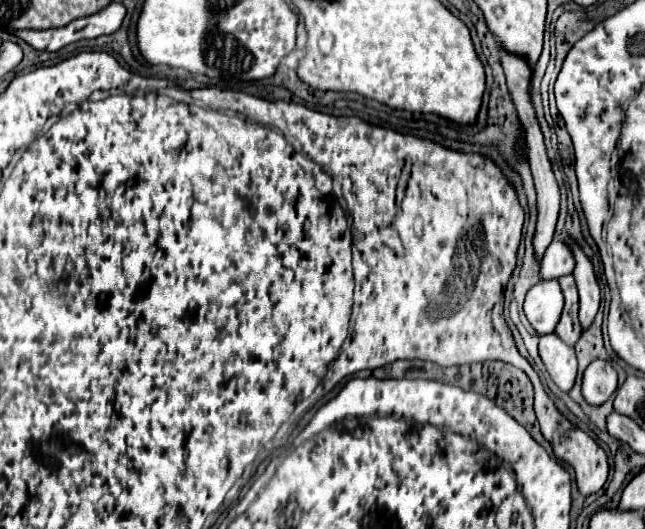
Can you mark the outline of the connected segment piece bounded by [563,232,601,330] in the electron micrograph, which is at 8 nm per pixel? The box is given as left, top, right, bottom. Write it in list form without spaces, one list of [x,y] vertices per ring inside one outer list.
[[[567,232],[563,234],[563,240],[567,240],[567,244],[571,244],[571,252],[575,252],[575,282],[579,288],[579,300],[581,300],[581,308],[579,308],[579,320],[583,330],[589,328],[589,324],[593,322],[597,308],[599,308],[599,284],[595,278],[595,270],[593,264],[589,260],[589,256],[583,252],[583,248],[579,246],[579,242],[575,238],[571,238]]]

